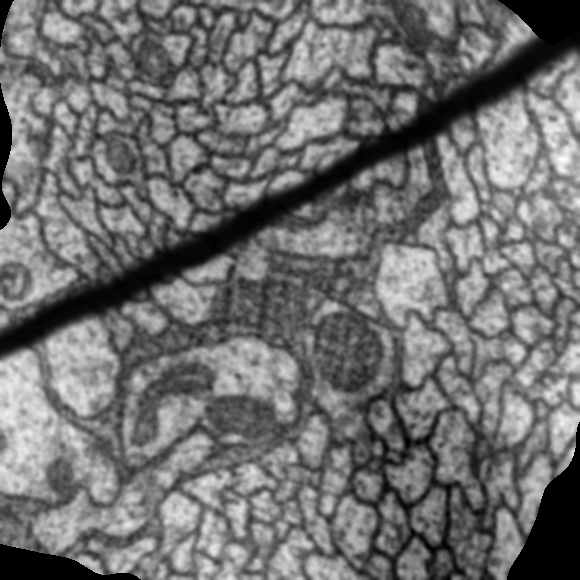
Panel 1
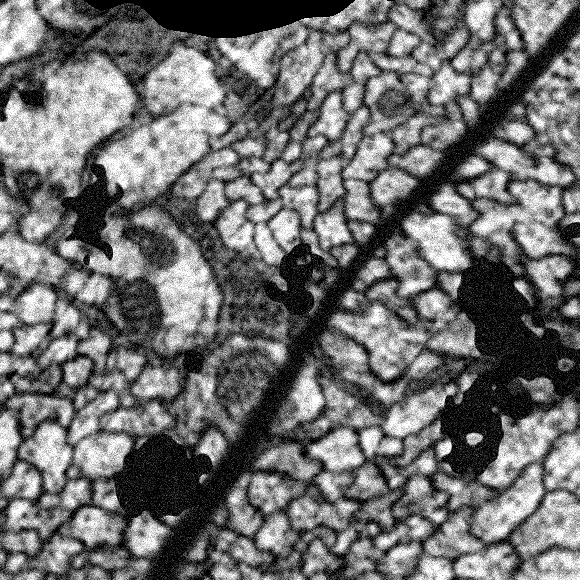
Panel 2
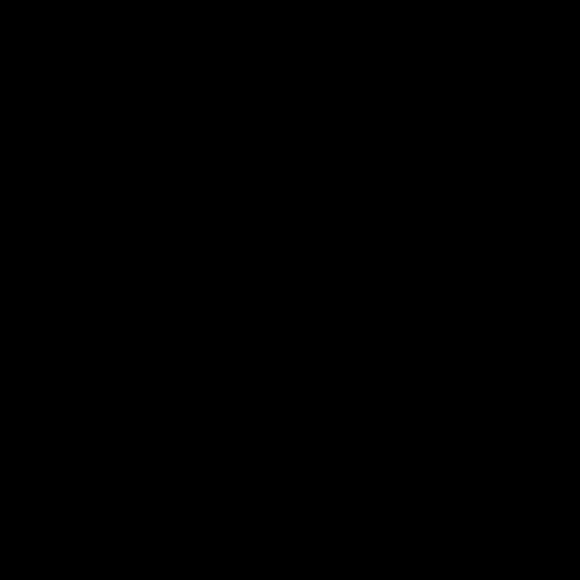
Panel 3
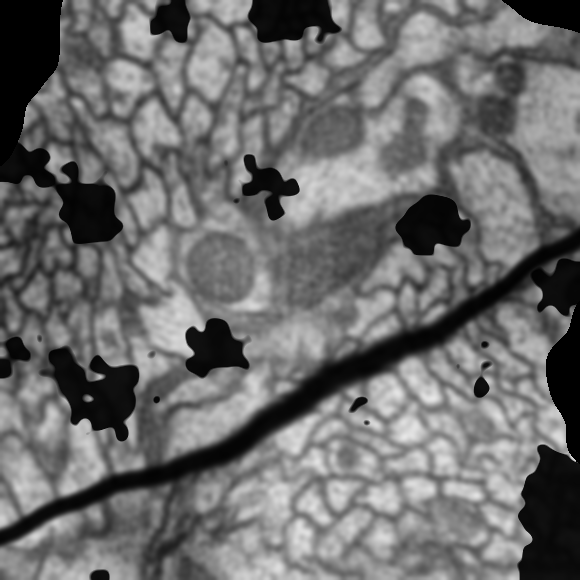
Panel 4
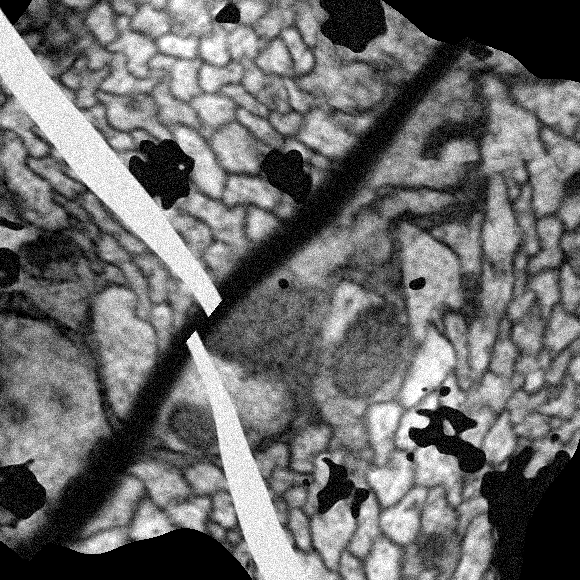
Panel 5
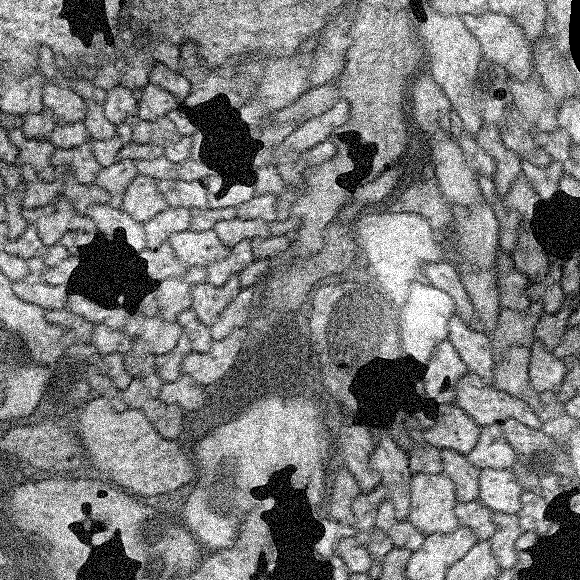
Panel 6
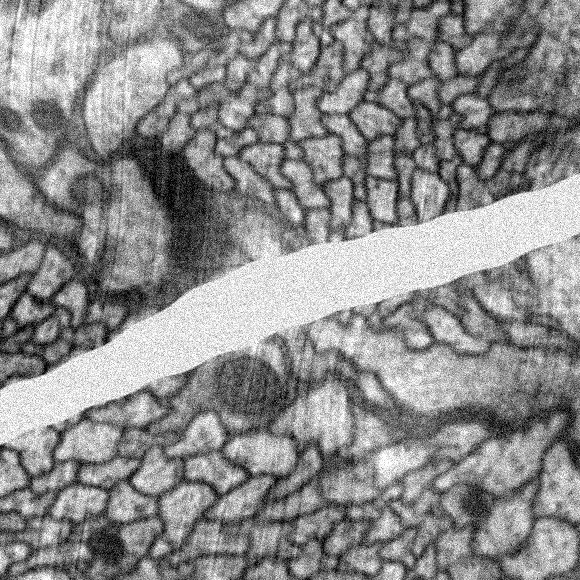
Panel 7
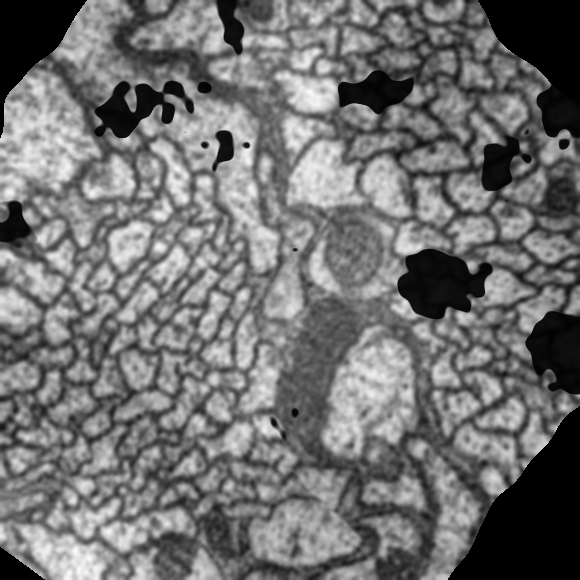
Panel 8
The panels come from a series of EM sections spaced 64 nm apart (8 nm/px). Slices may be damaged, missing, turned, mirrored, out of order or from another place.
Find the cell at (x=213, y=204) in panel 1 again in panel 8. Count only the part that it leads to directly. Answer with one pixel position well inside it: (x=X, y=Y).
(x=140, y=371)

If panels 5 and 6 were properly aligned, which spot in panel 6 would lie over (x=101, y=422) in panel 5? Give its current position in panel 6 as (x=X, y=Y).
(x=140, y=508)

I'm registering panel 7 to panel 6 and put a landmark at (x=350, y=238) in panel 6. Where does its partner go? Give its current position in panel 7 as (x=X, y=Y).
(x=324, y=376)

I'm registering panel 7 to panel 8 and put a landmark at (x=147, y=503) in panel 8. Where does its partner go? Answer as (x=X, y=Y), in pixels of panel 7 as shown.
(x=285, y=14)

